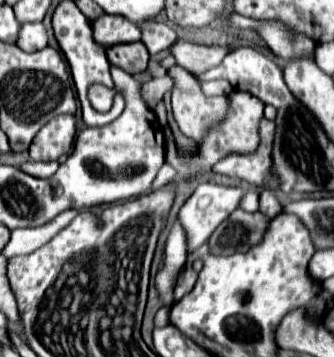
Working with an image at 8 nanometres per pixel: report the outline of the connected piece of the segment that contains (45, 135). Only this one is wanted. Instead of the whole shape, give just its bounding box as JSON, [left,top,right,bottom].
[29,116,75,160]

